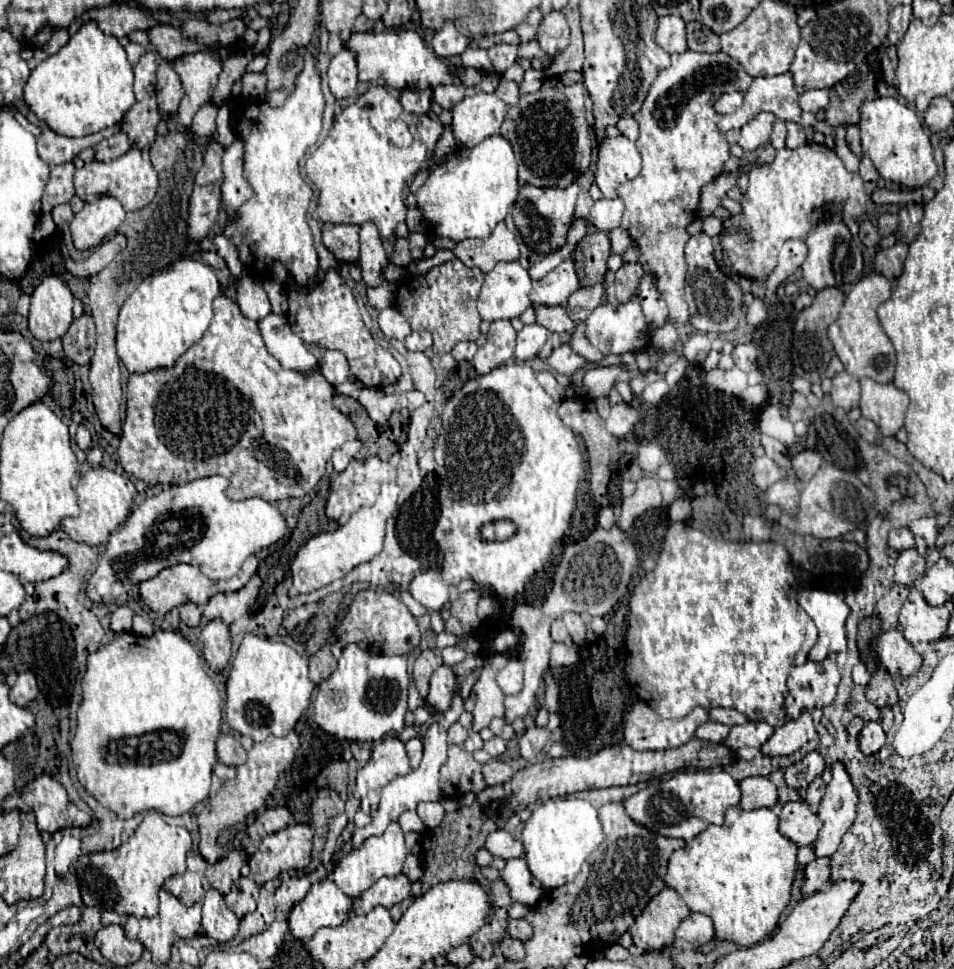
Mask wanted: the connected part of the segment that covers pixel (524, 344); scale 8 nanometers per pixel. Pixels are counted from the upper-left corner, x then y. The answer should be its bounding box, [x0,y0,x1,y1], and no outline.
[515,323,549,361]

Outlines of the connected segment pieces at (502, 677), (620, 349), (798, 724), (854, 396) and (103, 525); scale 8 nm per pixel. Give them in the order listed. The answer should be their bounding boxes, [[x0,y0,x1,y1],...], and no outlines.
[[497,657,523,695],[585,301,647,353],[761,711,811,757],[831,371,859,411],[61,467,137,547]]

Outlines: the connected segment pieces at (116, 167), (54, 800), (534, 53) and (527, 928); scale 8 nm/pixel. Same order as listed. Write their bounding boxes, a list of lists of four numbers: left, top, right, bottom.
[[73,147,159,211],[17,775,91,835],[519,41,551,71],[509,919,533,941]]

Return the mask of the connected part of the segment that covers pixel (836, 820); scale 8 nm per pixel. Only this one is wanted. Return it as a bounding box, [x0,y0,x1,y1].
[815,761,857,857]

